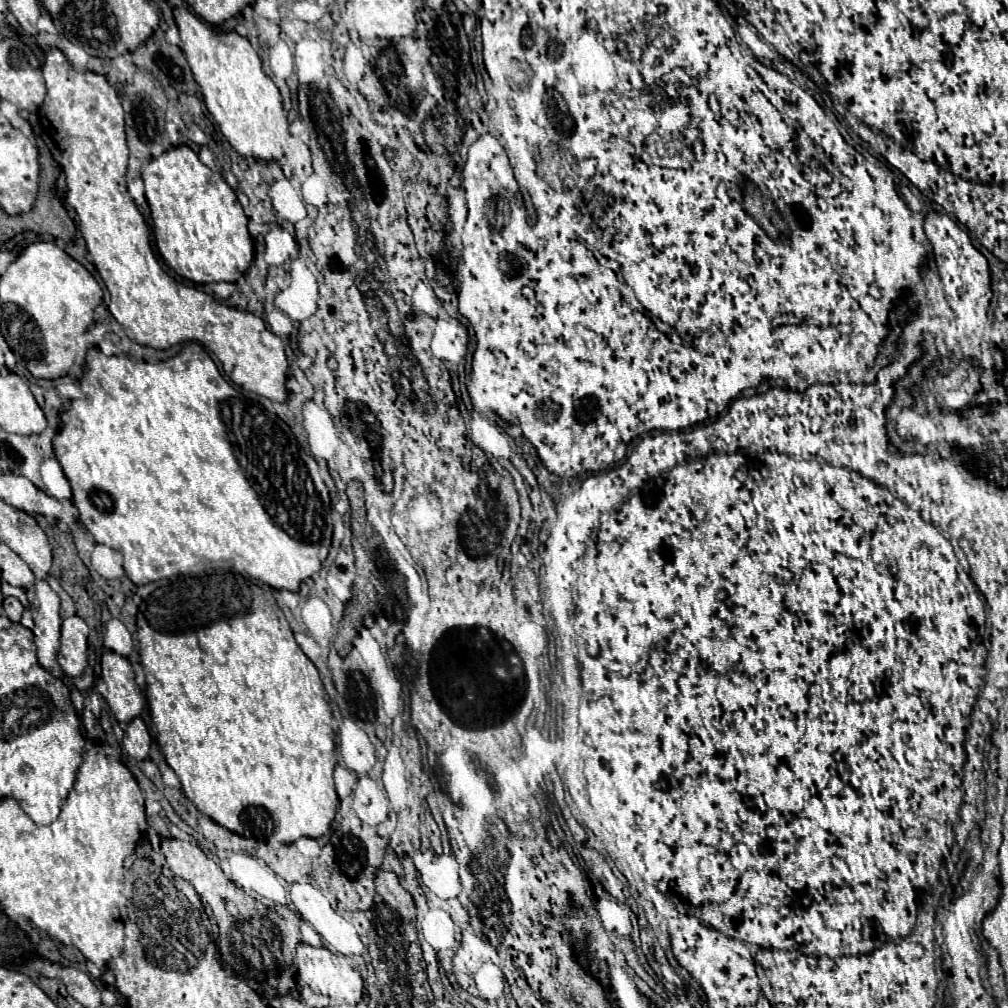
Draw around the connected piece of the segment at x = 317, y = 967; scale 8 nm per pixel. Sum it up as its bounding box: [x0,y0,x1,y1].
[294,945,364,1005]

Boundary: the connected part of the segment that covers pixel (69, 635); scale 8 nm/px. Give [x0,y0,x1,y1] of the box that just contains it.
[58,617,88,677]

